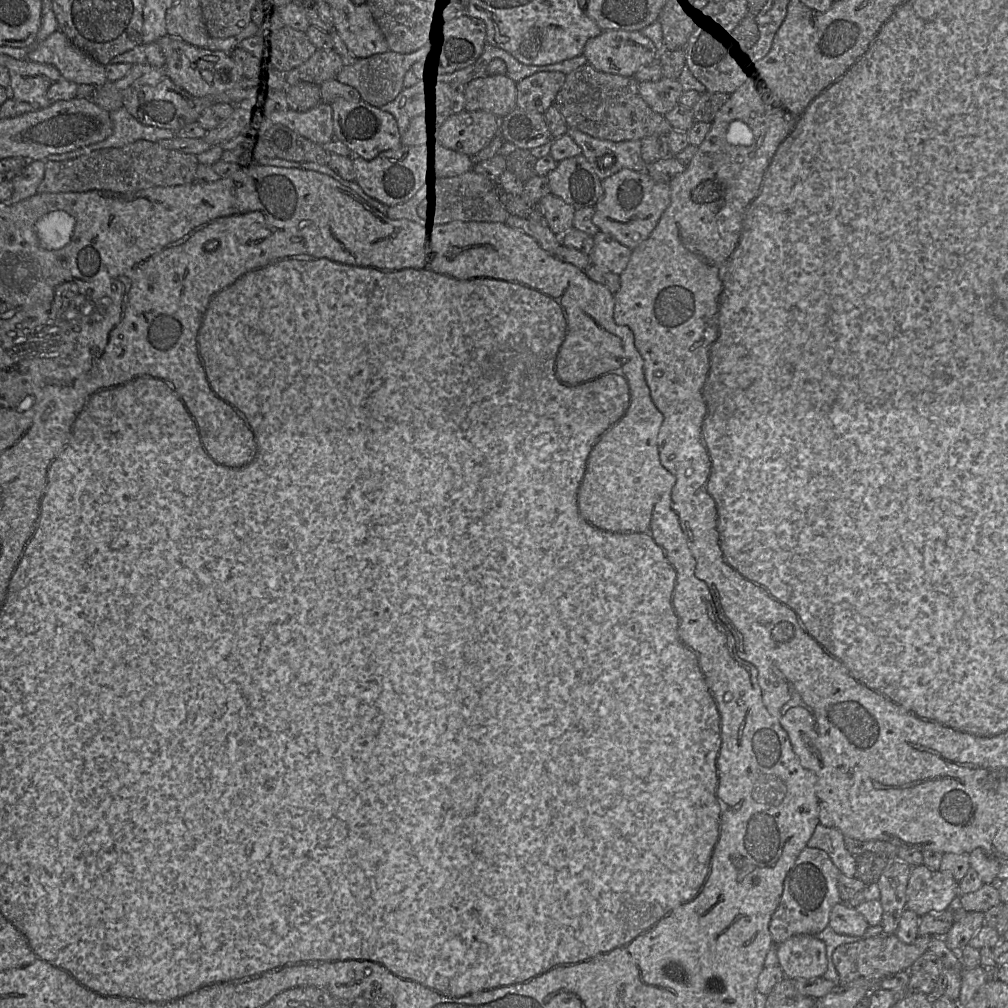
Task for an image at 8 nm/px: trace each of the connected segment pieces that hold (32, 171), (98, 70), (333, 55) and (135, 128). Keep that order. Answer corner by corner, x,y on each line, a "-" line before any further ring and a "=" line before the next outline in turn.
45,160
27,161
22,171
11,181
14,191
3,204
13,205
35,195
45,175
=
60,30
55,31
45,40
35,43
31,47
33,49
27,55
29,61
51,64
57,68
64,78
77,85
91,84
98,88
107,82
105,66
73,45
=
317,49
306,62
287,73
286,84
289,87
304,81
320,86
335,79
343,67
341,57
334,49
=
124,107
110,111
109,114
113,123
113,131
105,140
71,152
52,154
47,159
49,161
65,161
90,154
99,149
123,147
137,140
158,142
159,140
171,139
175,136
171,130
140,123

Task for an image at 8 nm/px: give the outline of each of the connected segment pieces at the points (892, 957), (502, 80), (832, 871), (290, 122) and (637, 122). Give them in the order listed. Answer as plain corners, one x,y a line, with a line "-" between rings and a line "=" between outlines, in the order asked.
896,934
877,935
838,946
833,953
834,966
839,974
838,985
851,983
859,978
879,980
900,971
909,971
913,963
929,949
933,936
918,936
911,943
902,942
=
507,75
478,78
464,89
465,110
485,111
499,119
516,107
517,83
=
805,847
784,880
780,903
769,925
773,942
782,943
795,935
817,935
829,925
832,908
842,902
838,890
840,871
829,855
818,848
=
320,102
305,112
288,109
277,112
270,118
276,125
282,125
318,145
324,145
334,139
330,104
=
585,64
566,75
565,83
558,92
554,106
564,117
569,129
575,129
594,138
613,142
640,141
653,135
668,135
672,130
664,115
654,112
641,98
639,82
633,77
607,74

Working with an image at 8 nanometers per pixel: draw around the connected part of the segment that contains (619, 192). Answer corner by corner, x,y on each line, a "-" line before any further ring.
628,168
603,180
602,185
603,194
595,205
593,223
601,232
634,250
650,236
669,206
670,185
656,182
648,172
640,173

